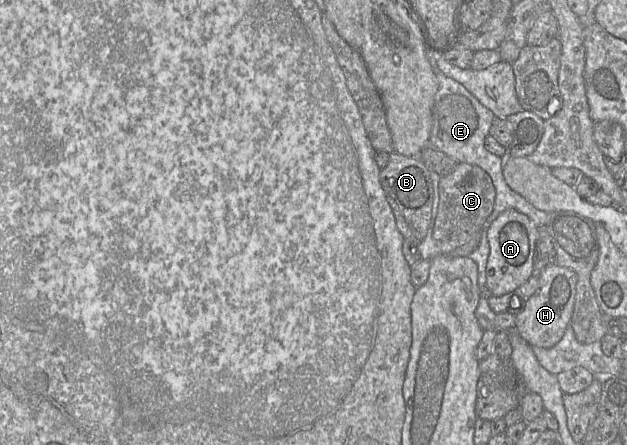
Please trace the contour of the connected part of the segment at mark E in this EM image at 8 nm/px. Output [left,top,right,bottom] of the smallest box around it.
[429,64,549,286]

